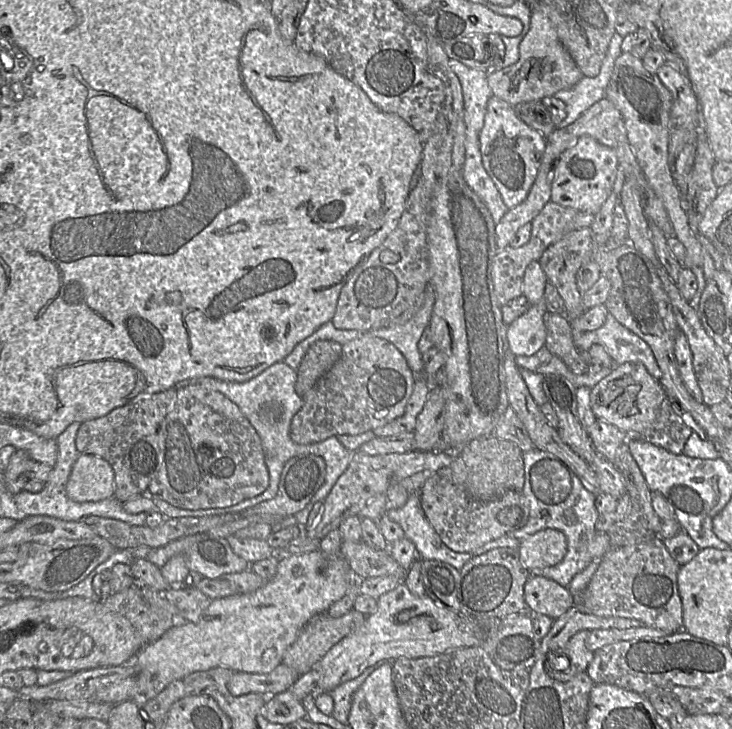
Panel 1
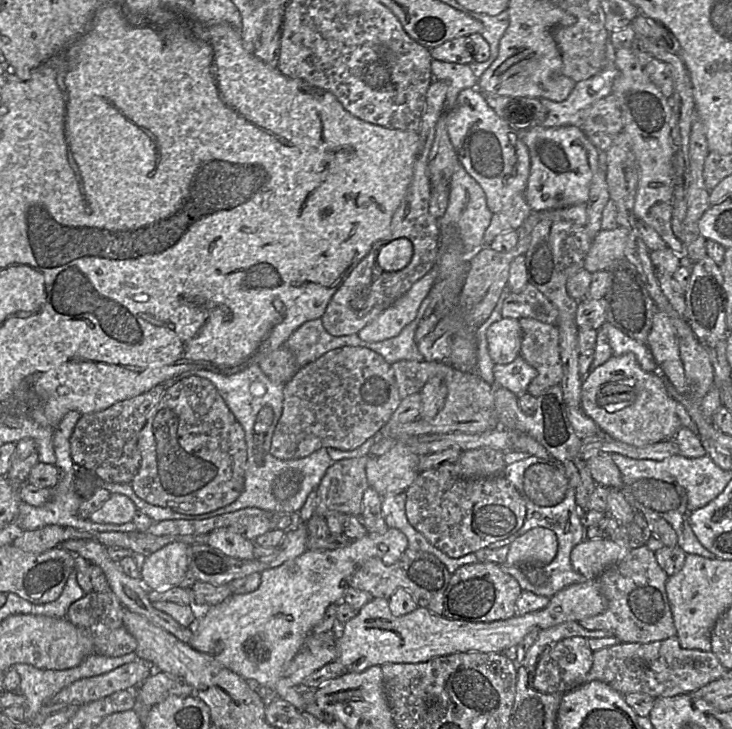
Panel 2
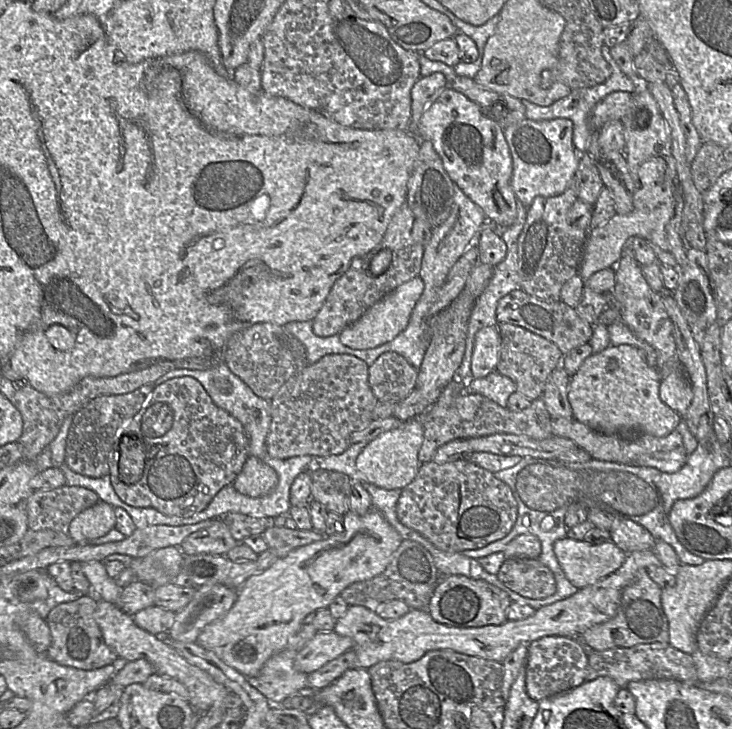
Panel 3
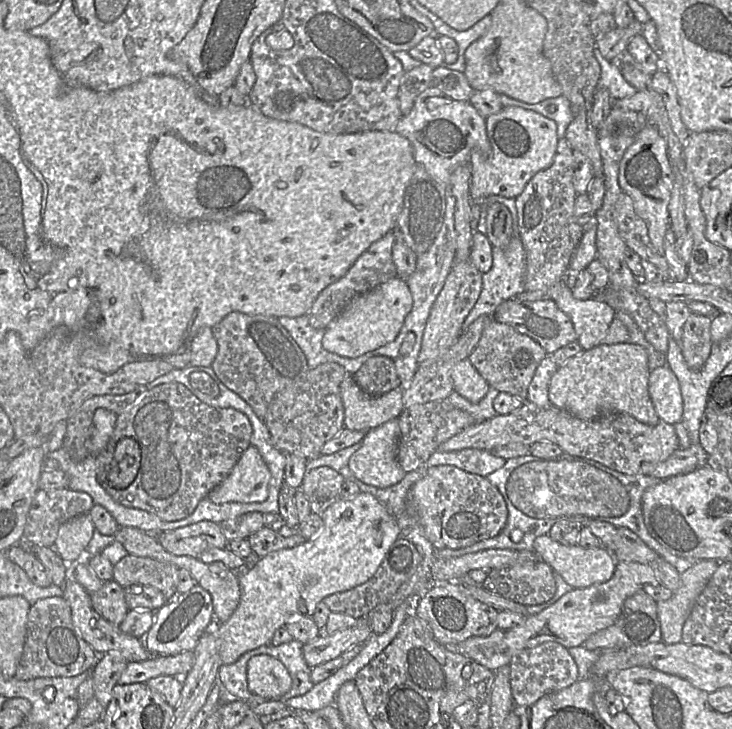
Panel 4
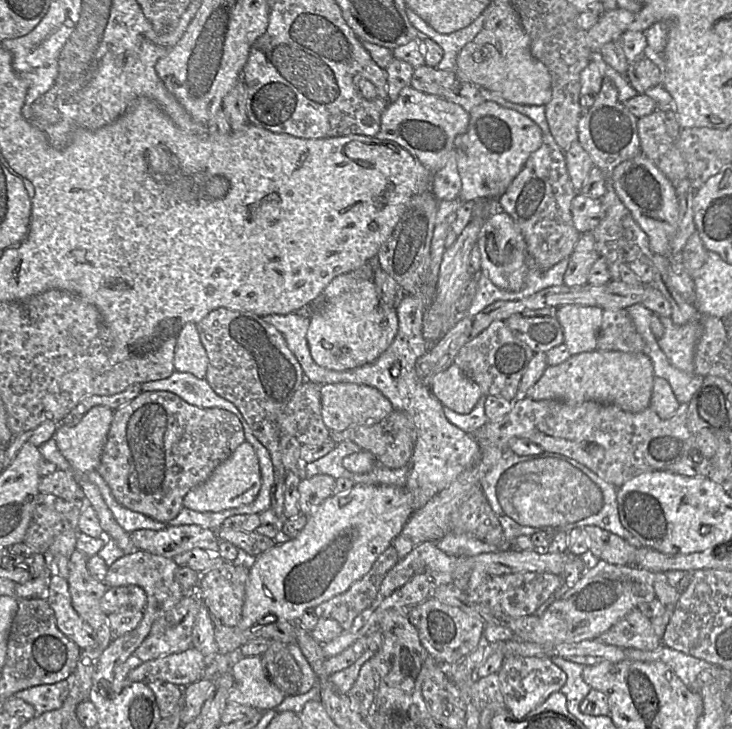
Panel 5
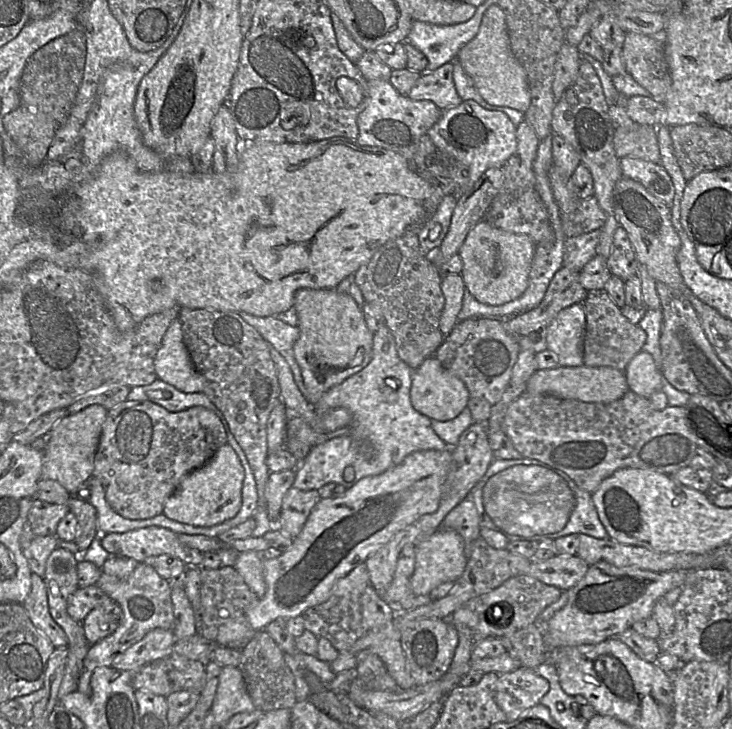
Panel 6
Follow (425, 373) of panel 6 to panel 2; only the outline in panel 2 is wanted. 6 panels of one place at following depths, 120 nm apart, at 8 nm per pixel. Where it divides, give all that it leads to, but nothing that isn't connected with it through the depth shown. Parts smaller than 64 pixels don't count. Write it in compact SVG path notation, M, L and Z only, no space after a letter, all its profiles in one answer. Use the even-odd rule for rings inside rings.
M501 319L485 332L487 349L494 365L509 364L519 357L522 329L518 319Z

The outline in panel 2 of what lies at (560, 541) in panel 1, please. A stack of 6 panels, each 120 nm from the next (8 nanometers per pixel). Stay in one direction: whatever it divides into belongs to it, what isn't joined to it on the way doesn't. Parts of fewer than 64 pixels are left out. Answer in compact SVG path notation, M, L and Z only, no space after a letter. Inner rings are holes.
M536 527L510 543L506 565L546 566L553 561L557 550L556 534L550 529Z

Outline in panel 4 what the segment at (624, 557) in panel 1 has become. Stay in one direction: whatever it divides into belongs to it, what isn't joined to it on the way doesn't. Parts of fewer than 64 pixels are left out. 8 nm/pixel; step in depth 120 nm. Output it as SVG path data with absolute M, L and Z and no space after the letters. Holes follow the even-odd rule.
M644 589L637 591L624 601L622 612L615 623L591 635L582 646L590 651L601 652L660 643L662 641L662 635L661 625L657 615L657 604Z

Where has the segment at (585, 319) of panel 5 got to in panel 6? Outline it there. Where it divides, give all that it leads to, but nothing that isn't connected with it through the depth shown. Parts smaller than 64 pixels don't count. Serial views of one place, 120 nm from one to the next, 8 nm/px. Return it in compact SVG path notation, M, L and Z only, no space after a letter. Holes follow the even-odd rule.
M581 303L562 309L547 328L547 350L558 357L558 366L583 365L586 316Z

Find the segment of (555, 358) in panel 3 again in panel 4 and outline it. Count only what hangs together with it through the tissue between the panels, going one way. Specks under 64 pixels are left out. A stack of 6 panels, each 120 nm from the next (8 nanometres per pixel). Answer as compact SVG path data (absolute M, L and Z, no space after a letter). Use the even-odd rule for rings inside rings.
M492 319L467 359L491 388L526 400L528 386L546 355L546 351L532 338L515 331L508 324Z

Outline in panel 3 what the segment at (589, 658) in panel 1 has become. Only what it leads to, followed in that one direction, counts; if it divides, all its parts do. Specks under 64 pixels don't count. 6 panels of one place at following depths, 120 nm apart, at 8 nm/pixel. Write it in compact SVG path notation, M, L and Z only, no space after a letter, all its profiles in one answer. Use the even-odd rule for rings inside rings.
M547 636L528 645L525 687L537 702L570 691L585 681L588 656L576 637Z

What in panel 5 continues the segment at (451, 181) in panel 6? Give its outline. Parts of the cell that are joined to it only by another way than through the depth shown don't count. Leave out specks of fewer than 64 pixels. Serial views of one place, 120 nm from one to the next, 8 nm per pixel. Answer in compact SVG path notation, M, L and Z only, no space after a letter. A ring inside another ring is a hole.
M490 101L476 106L469 114L467 130L454 141L461 178L458 199L462 202L498 199L520 173L530 155L542 145L542 130L527 116Z

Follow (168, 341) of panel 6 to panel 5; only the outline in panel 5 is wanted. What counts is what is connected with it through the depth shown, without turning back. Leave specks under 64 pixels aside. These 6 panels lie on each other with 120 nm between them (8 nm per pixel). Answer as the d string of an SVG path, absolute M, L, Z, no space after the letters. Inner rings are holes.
M189 322L178 332L174 351L174 370L190 373L202 379L206 376L208 357L196 324Z

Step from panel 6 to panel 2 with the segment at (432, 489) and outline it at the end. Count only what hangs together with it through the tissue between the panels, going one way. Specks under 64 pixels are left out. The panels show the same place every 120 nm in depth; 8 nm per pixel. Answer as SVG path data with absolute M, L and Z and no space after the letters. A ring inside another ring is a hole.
M388 528L385 533L368 532L365 536L353 540L343 548L334 550L307 550L301 555L268 568L261 572L261 583L253 591L244 594L231 594L222 602L208 608L198 607L198 619L194 622L193 637L189 643L197 651L208 654L219 664L245 680L254 680L272 697L280 697L303 712L300 689L291 688L283 695L274 695L274 689L289 662L303 649L305 640L315 626L323 619L332 603L342 602L353 574L372 557L382 560L386 566L397 562L408 548L405 534Z

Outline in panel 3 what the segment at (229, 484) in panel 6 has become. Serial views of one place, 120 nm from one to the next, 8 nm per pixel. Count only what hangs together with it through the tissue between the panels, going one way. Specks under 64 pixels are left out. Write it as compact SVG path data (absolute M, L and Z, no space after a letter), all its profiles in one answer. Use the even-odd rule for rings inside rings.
M248 455L233 487L246 496L256 498L271 493L277 484L276 472L253 455Z

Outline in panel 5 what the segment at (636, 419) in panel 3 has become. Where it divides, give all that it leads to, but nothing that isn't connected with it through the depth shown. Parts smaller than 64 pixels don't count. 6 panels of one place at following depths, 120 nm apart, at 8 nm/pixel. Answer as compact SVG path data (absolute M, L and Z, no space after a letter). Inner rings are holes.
M594 350L573 355L558 365L548 366L525 396L532 400L561 400L570 404L595 401L638 413L650 407L654 379L652 360L644 352Z

